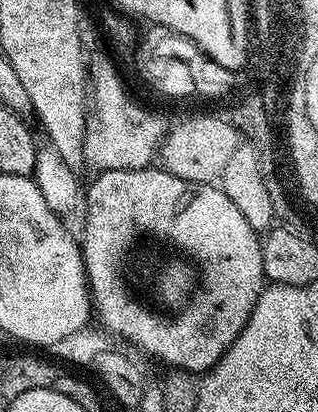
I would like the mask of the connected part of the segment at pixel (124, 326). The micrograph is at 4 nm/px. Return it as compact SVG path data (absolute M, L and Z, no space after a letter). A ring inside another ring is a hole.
M152 165L141 169L113 169L112 171L100 171L94 176L91 188L85 191L85 207L87 203L87 216L83 219L83 235L81 234L81 246L83 249L83 264L87 270L87 286L91 288L91 302L97 319L103 322L107 331L128 339L135 347L140 347L147 355L160 359L171 369L190 371L192 373L206 373L212 365L223 356L237 341L241 329L249 321L253 313L253 305L257 305L259 294L263 291L265 280L263 277L263 262L261 261L261 249L263 244L260 236L245 221L241 209L225 197L222 186L210 183L185 183L173 173L163 170L162 166Z

